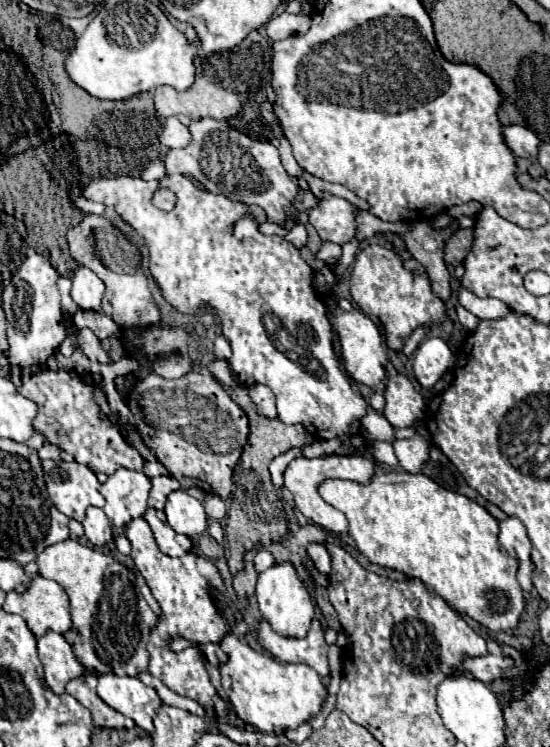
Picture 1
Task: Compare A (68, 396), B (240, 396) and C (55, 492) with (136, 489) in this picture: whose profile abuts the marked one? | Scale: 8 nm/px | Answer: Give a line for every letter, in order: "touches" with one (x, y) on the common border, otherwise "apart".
A: touches (126, 468)
B: apart
C: touches (101, 495)

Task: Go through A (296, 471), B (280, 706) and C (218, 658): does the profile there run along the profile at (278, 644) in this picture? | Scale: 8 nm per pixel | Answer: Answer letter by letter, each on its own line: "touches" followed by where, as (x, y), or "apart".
A: apart
B: touches (296, 663)
C: apart

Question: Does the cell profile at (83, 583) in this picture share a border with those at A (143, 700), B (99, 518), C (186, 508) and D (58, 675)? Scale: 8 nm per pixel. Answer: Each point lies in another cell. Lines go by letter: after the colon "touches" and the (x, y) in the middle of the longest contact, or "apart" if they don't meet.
A: touches (117, 674)
B: touches (94, 547)
C: apart
D: touches (77, 659)

